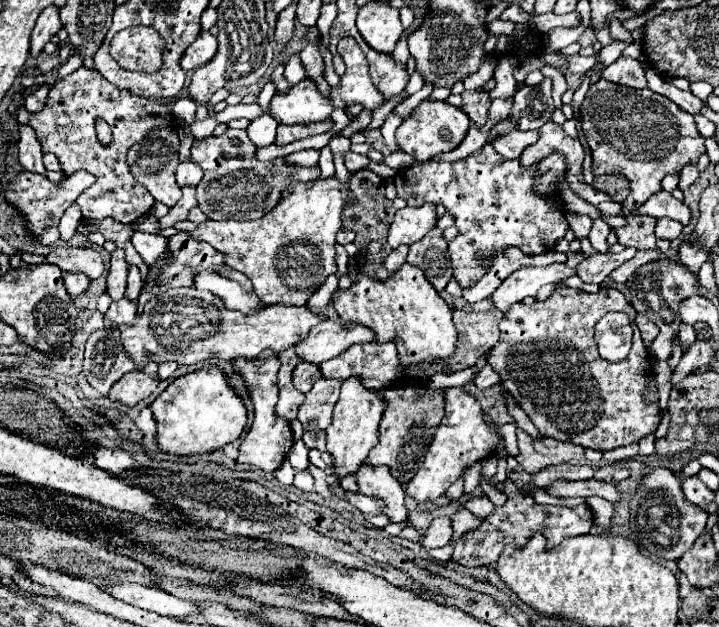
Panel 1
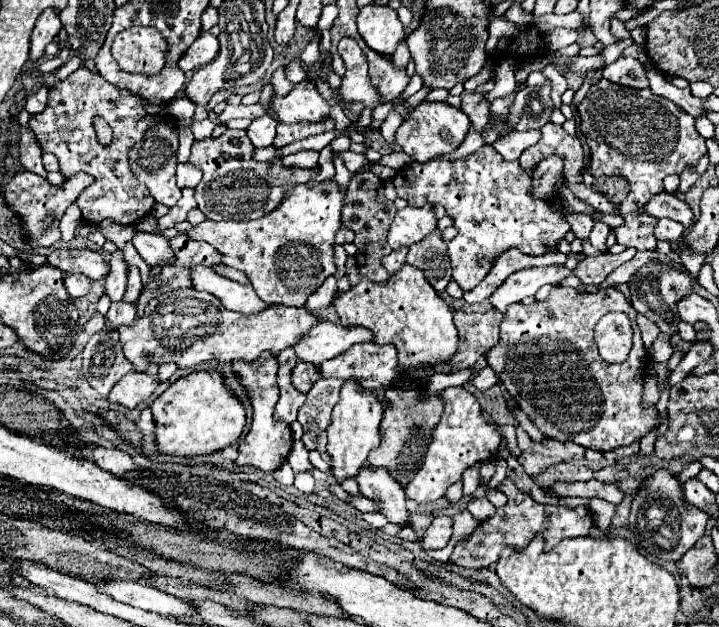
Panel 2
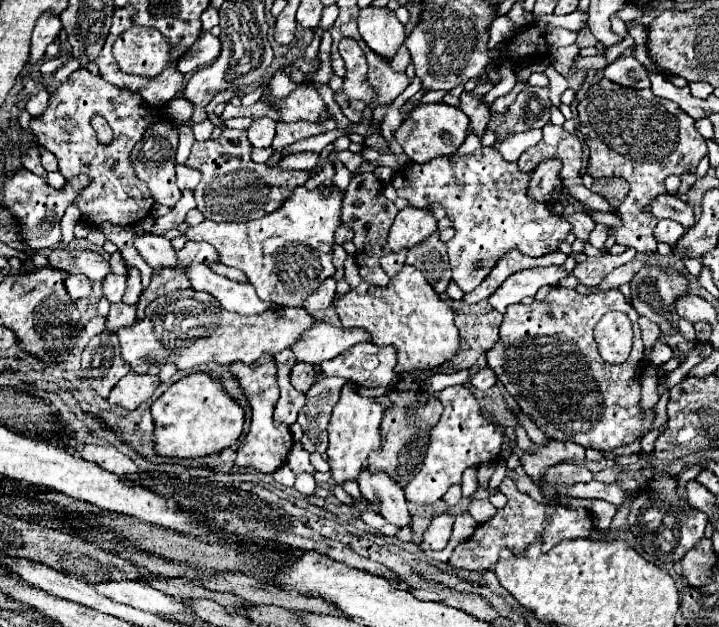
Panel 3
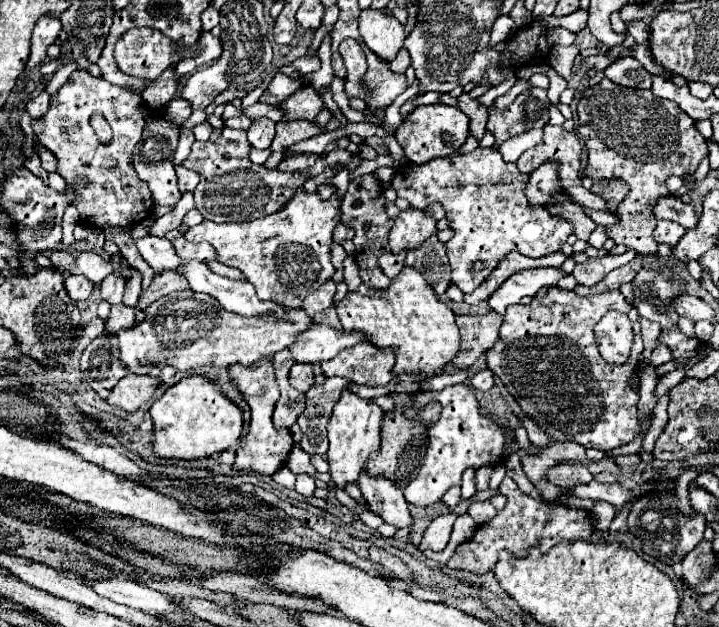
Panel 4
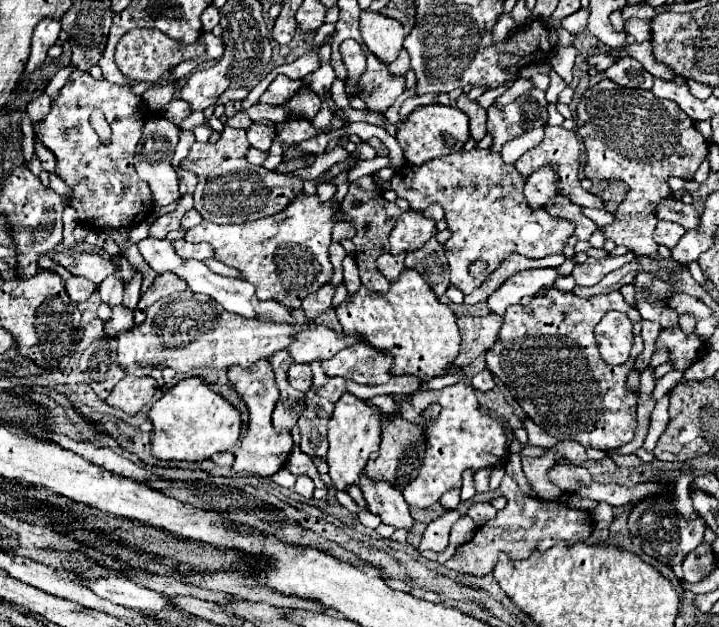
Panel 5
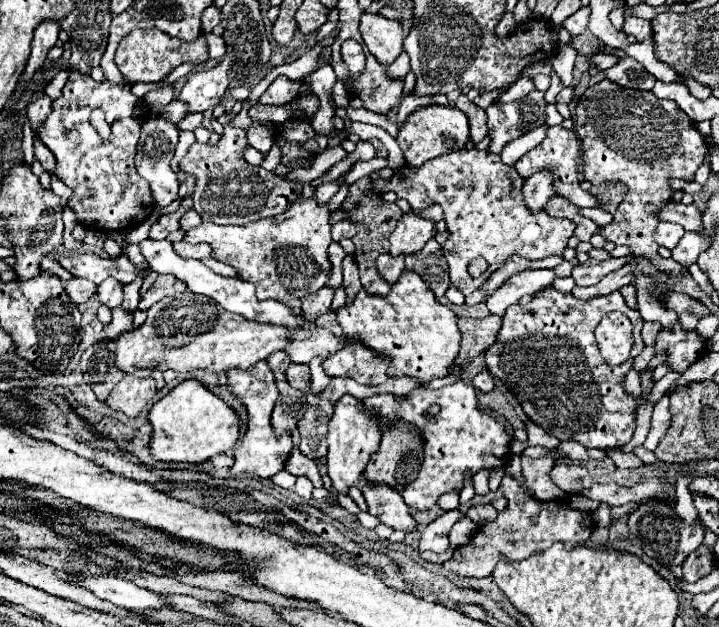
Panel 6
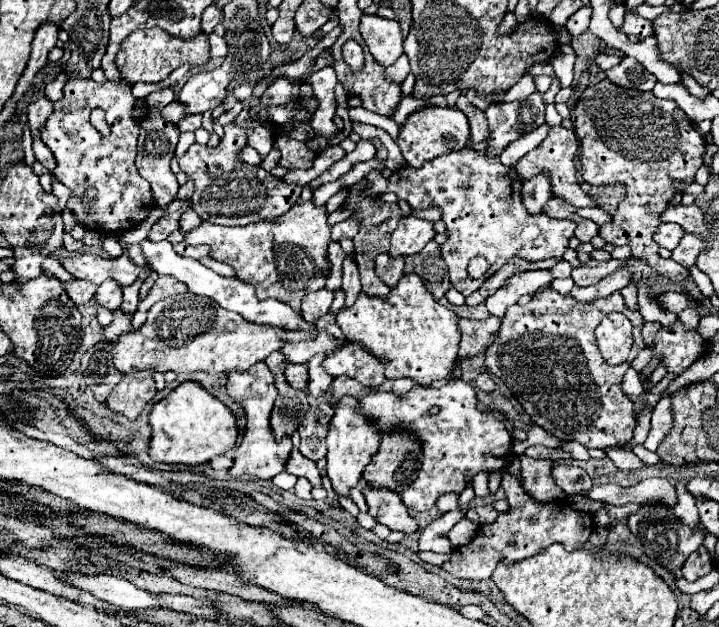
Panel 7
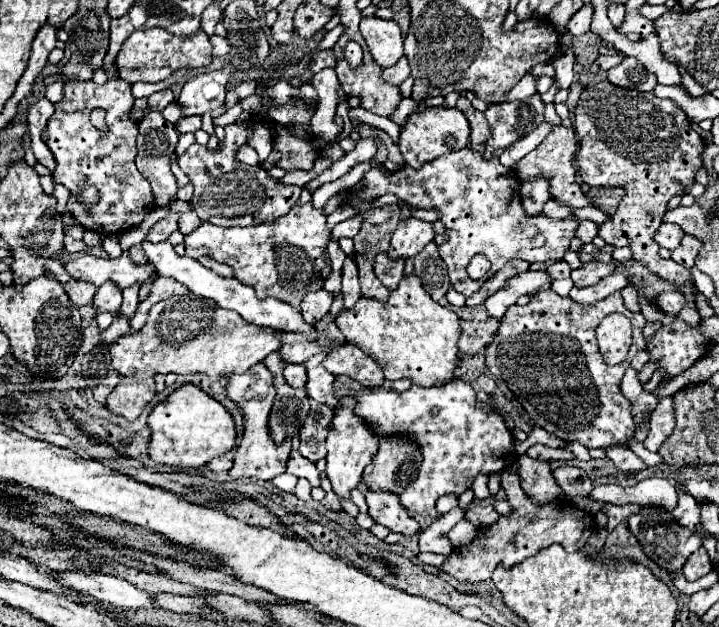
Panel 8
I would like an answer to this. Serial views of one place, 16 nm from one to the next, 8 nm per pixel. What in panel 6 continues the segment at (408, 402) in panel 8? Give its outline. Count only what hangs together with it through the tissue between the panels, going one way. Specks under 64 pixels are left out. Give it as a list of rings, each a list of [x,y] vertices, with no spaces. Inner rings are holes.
[[[456,382],[456,384],[450,384],[450,386],[444,386],[440,390],[430,390],[430,388],[416,388],[412,390],[410,394],[404,396],[404,400],[396,400],[394,394],[378,394],[378,396],[372,396],[372,398],[364,398],[364,404],[366,408],[374,410],[376,414],[380,414],[380,420],[382,424],[384,422],[392,422],[396,418],[402,418],[414,426],[418,426],[422,430],[422,436],[426,440],[426,448],[424,448],[424,462],[422,462],[422,468],[420,468],[420,474],[418,478],[408,484],[406,488],[401,492],[404,496],[404,502],[412,508],[418,508],[418,510],[428,510],[430,506],[434,506],[438,502],[438,498],[444,494],[444,492],[450,492],[450,490],[460,490],[462,488],[462,476],[466,470],[470,470],[472,474],[476,474],[478,470],[482,468],[502,468],[506,466],[508,462],[508,434],[506,434],[506,426],[502,422],[502,418],[494,418],[490,416],[488,412],[482,412],[478,408],[478,400],[476,400],[476,392],[474,392],[474,386],[466,384],[466,382]],[[432,404],[438,404],[442,410],[436,418],[426,418],[424,412],[432,406]]]

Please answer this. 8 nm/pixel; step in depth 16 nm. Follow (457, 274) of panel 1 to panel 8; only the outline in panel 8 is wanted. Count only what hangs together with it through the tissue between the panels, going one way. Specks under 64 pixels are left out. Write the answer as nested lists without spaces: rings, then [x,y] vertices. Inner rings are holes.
[[[470,148],[440,156],[424,164],[420,170],[402,166],[386,176],[384,168],[372,168],[362,182],[364,188],[358,192],[358,196],[364,200],[392,192],[400,200],[406,200],[412,208],[440,210],[440,220],[444,222],[448,236],[448,240],[440,246],[440,256],[448,266],[452,286],[464,296],[472,296],[488,276],[496,274],[512,258],[522,258],[528,262],[562,260],[576,230],[576,222],[554,220],[544,214],[528,216],[524,206],[520,206],[522,182],[518,174],[512,168],[502,166],[496,156],[484,158],[482,152],[474,152]],[[476,254],[492,260],[490,272],[480,280],[472,280],[466,272],[468,262]]]

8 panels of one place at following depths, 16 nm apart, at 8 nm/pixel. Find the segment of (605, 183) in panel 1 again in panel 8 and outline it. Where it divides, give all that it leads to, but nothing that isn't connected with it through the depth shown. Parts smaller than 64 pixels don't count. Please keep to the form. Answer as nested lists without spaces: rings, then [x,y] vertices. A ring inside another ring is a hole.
[[[590,188],[588,196],[594,200],[594,206],[606,214],[614,214],[620,198],[624,198],[624,188]]]

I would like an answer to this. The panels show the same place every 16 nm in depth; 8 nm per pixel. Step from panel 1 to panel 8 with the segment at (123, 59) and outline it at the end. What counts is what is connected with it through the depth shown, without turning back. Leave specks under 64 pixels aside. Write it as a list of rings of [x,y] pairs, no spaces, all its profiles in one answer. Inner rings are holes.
[[[150,28],[150,30],[132,32],[132,36],[128,36],[128,40],[124,40],[124,44],[116,56],[116,66],[118,66],[120,78],[128,84],[162,82],[180,66],[190,66],[190,68],[206,66],[212,60],[210,50],[212,50],[212,46],[208,42],[208,34],[202,30],[196,36],[182,38],[182,36],[172,36],[170,32],[164,32],[162,28]]]

